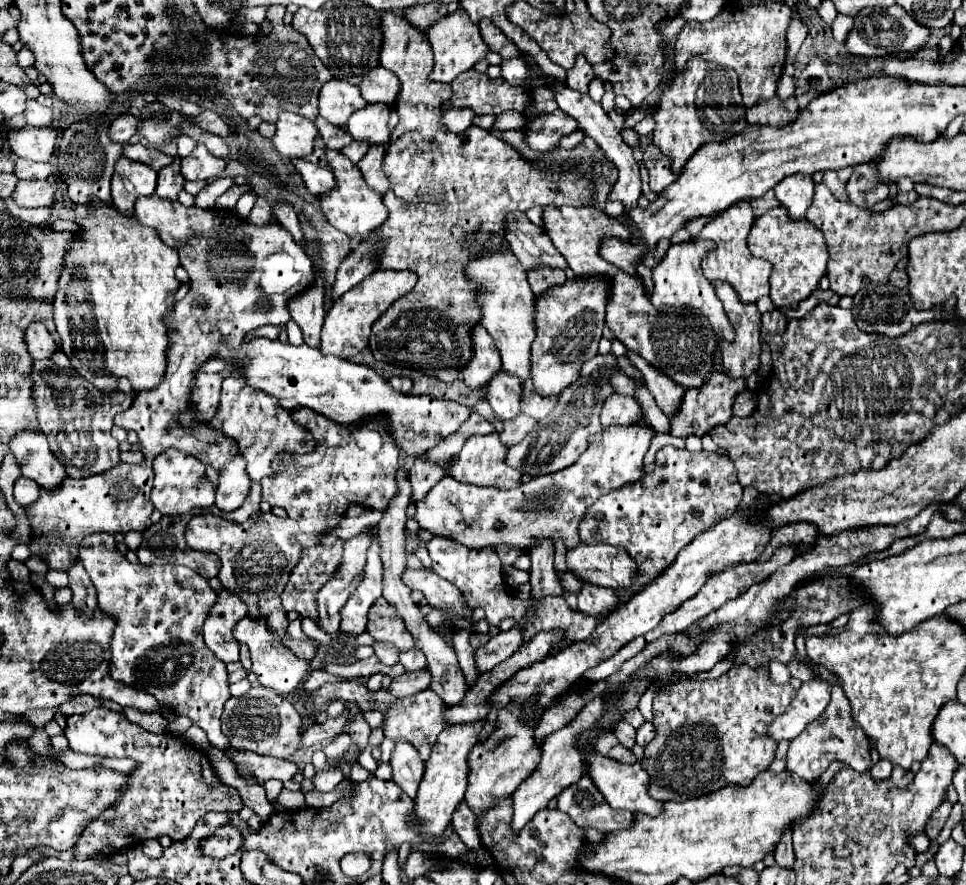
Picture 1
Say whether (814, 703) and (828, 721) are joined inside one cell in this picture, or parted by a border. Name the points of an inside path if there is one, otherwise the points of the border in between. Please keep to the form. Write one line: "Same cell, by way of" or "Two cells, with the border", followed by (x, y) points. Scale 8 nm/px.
Two cells, with the border (802, 733), (811, 722), (817, 720), (827, 709), (831, 701), (833, 685)

